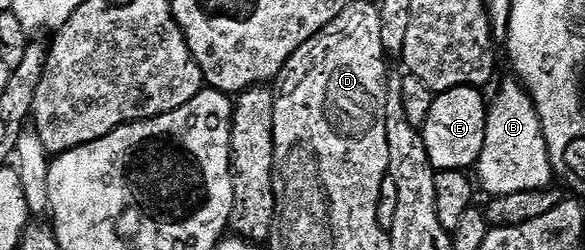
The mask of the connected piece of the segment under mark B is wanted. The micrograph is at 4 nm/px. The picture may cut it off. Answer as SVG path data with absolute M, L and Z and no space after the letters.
M509 78L498 88L498 93L488 104L484 150L476 165L477 183L491 197L520 194L520 190L536 190L551 183L550 159L542 133L542 120L536 114L536 106L530 101L530 93Z

